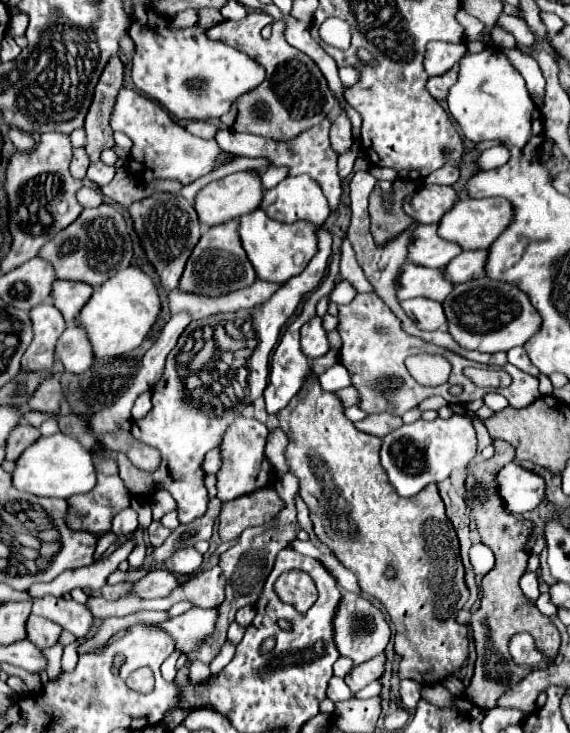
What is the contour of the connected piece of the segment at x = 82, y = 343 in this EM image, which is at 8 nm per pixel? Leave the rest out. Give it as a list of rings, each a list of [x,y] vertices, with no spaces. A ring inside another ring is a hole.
[[[69,326],[61,334],[55,348],[55,360],[61,362],[63,368],[71,374],[83,374],[91,366],[91,344],[87,342],[87,336],[79,326]]]

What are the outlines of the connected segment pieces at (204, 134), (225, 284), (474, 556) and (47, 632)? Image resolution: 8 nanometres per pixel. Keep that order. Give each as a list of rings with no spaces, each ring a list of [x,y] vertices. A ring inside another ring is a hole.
[[[195,120],[195,122],[189,122],[189,130],[191,130],[195,136],[199,136],[199,138],[211,140],[211,138],[215,138],[217,126],[211,124],[211,122],[199,122],[199,120]]]
[[[229,220],[225,224],[209,228],[197,246],[193,248],[185,272],[179,282],[179,290],[187,290],[191,294],[207,294],[217,298],[219,294],[229,294],[231,290],[241,290],[243,286],[251,286],[257,280],[257,274],[247,260],[247,254],[241,248],[241,240],[237,234],[237,220]]]
[[[481,542],[473,544],[473,548],[469,550],[469,556],[471,556],[471,564],[473,564],[477,576],[487,574],[493,568],[493,564],[495,564],[493,550],[489,546],[483,546]]]
[[[31,614],[27,620],[27,638],[37,646],[37,648],[47,648],[53,646],[59,638],[63,628],[47,618]]]

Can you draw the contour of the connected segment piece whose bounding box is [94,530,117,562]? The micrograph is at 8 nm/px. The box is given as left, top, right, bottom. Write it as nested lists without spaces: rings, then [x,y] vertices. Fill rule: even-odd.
[[[110,530],[105,536],[101,537],[98,540],[95,554],[94,554],[94,560],[99,561],[102,554],[109,548],[109,546],[117,540],[117,536],[115,536],[115,533]]]

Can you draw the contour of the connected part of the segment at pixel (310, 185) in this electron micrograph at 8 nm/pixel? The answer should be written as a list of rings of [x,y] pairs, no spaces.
[[[307,174],[287,176],[275,188],[267,190],[261,210],[277,222],[293,224],[305,220],[315,226],[321,226],[331,212],[321,188]]]

